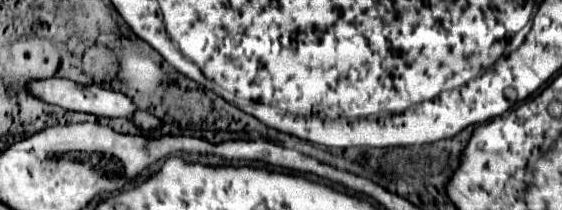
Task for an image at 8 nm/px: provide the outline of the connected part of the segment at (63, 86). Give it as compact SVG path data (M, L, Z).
M48 78L48 80L28 80L26 82L26 92L46 104L54 104L60 106L64 110L76 110L76 112L88 112L88 114L96 114L96 116L130 116L136 106L130 102L130 98L122 96L120 92L112 92L100 86L84 86L84 84L76 84L72 80L62 80L62 78Z

